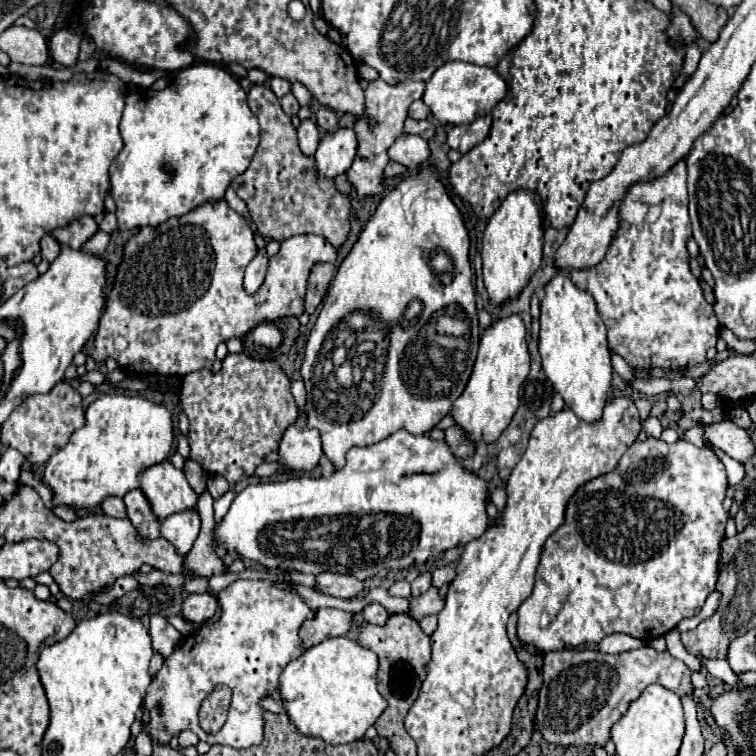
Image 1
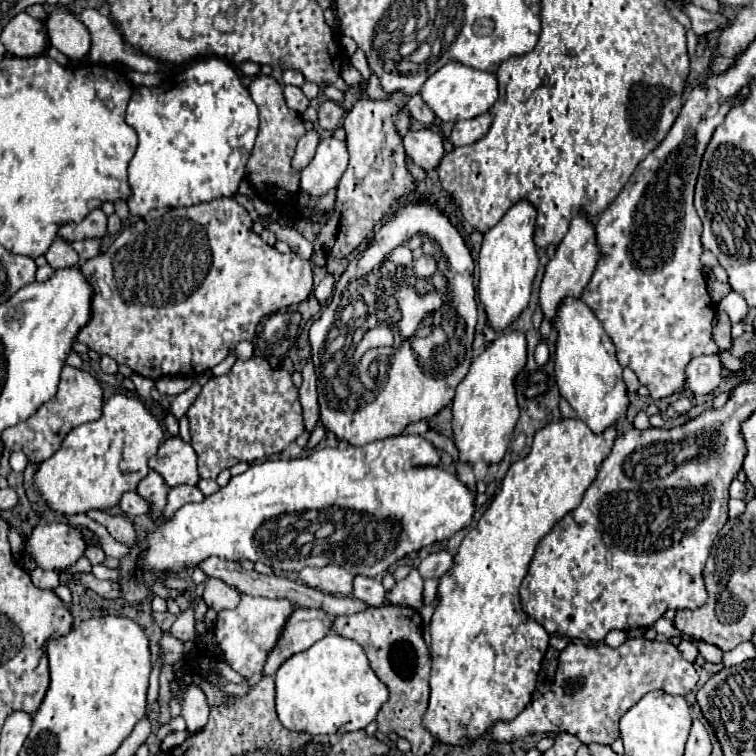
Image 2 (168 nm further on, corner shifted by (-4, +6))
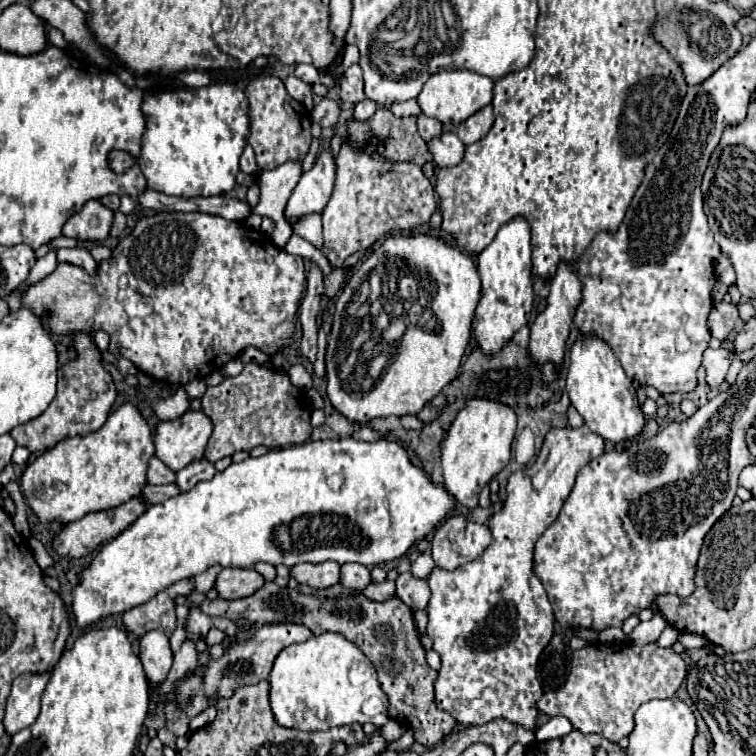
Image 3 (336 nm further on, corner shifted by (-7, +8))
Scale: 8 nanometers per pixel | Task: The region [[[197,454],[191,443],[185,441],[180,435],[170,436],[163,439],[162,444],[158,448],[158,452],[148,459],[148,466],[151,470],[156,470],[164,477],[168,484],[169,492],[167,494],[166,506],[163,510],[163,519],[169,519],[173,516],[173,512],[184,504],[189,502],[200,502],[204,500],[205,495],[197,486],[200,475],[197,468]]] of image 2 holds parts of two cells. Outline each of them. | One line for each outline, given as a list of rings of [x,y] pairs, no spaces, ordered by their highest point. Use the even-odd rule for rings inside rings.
[[[180,435],[163,439],[158,452],[148,459],[148,466],[164,477],[168,487],[198,484],[197,454],[191,443]]]
[[[179,484],[169,487],[167,494],[166,506],[163,510],[163,519],[169,519],[173,516],[173,512],[184,504],[189,502],[200,502],[204,500],[205,495],[197,485],[189,486],[189,484]]]

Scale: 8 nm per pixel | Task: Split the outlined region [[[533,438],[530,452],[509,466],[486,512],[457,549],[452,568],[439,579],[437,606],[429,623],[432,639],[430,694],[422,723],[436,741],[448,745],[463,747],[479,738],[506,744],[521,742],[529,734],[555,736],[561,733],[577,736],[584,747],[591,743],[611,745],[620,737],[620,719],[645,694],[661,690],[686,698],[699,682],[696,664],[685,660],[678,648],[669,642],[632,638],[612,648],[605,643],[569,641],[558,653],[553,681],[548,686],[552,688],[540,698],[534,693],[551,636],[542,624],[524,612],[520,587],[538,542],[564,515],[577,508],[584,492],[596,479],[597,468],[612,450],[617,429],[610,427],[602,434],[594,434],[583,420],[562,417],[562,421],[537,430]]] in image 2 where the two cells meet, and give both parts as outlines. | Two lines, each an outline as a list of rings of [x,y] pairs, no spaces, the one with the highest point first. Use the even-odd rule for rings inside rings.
[[[562,417],[562,421],[537,430],[533,438],[530,452],[509,466],[486,512],[457,549],[452,568],[439,579],[437,606],[429,623],[432,639],[430,694],[422,723],[436,741],[448,745],[463,747],[477,741],[494,722],[512,720],[536,696],[536,678],[541,678],[551,636],[542,624],[524,612],[520,587],[538,542],[564,515],[577,508],[584,492],[596,479],[597,468],[612,450],[617,429],[610,427],[602,434],[594,434],[583,420]]]
[[[632,638],[625,640],[621,646],[612,648],[605,643],[574,643],[569,641],[568,646],[558,653],[558,663],[554,668],[551,687],[544,696],[539,694],[524,707],[520,714],[512,720],[494,722],[482,734],[482,739],[498,744],[521,742],[529,734],[558,735],[561,733],[573,734],[583,742],[584,747],[591,743],[611,745],[620,737],[619,722],[622,716],[630,710],[648,692],[661,690],[670,695],[687,697],[697,688],[699,673],[696,664],[685,660],[678,648],[669,642],[648,640],[646,638]]]

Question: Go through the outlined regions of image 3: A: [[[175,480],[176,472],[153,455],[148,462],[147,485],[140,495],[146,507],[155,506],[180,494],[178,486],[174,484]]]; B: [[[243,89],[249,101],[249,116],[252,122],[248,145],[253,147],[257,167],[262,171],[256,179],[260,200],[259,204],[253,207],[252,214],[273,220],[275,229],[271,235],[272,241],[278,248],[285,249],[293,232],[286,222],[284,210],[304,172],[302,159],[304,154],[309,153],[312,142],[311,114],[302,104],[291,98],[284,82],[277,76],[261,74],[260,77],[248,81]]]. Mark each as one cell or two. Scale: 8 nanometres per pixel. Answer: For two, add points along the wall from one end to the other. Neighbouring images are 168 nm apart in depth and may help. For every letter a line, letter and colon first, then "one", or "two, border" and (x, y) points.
A: two, border (147, 483), (160, 484), (173, 484)
B: two, border (301, 159), (290, 159), (271, 169), (262, 171)

